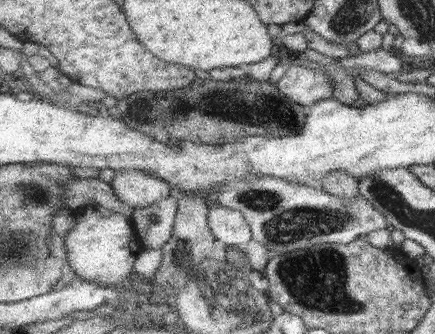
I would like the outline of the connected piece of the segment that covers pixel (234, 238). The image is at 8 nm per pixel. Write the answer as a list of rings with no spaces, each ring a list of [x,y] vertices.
[[[214,207],[209,214],[212,232],[218,242],[226,246],[244,248],[253,239],[251,226],[239,210],[228,207]]]

